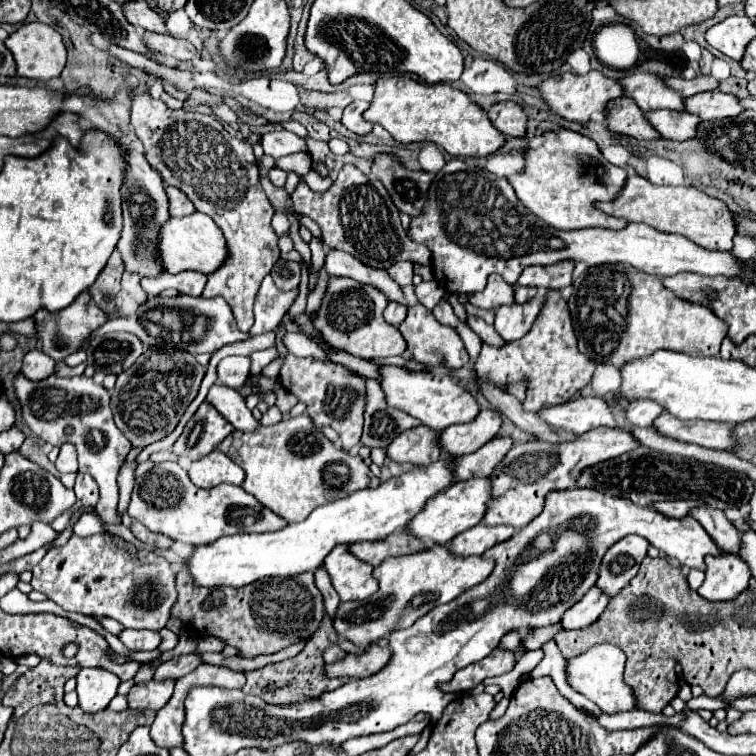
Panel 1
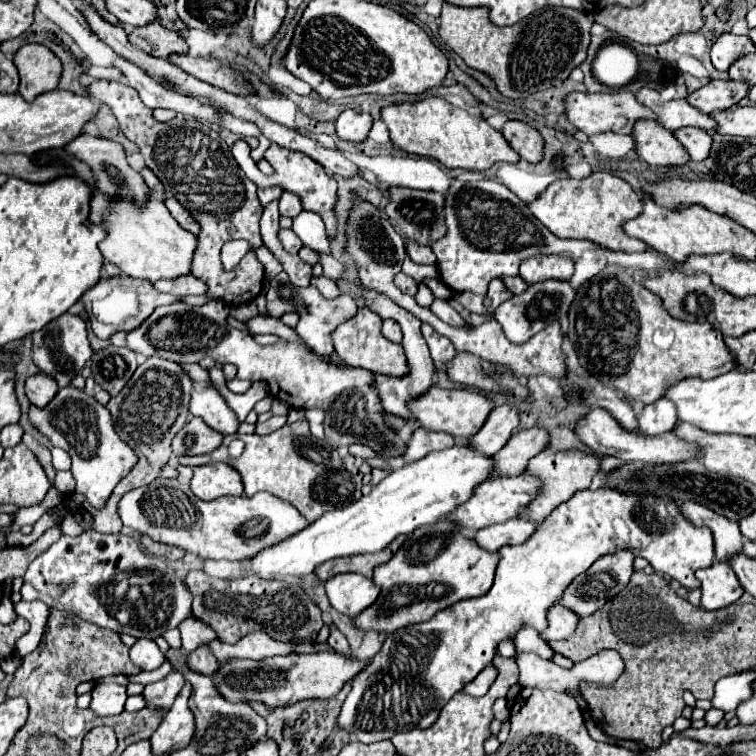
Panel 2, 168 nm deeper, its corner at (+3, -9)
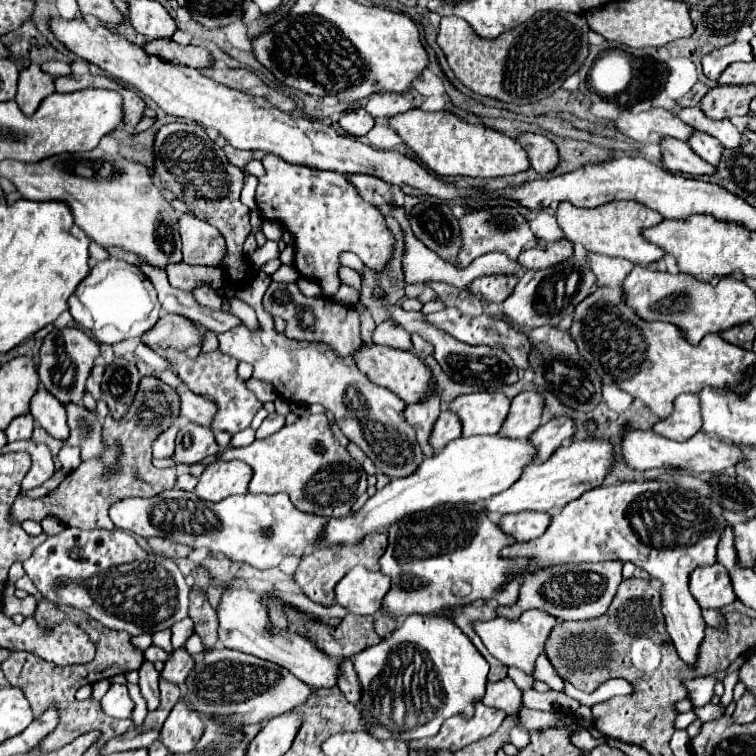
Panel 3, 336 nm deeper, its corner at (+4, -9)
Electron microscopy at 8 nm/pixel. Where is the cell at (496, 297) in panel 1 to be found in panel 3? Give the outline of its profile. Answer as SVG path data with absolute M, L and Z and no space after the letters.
M484 275L468 285L468 293L484 303L502 303L518 283L516 275Z

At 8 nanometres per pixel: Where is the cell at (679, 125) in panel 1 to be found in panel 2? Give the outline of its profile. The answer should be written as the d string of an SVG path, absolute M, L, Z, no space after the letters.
M683 127L679 131L675 131L679 143L687 149L687 153L691 155L693 161L703 161L709 157L709 149L711 149L711 135L703 129L693 129L693 127Z

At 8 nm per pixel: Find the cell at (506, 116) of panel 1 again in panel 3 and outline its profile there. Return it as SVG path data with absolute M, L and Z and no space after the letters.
M520 133L518 143L528 153L530 165L536 173L548 173L558 163L558 149L556 145L540 133Z

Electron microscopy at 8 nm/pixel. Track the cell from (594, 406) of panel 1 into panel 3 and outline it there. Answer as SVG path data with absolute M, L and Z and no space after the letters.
M624 425L620 433L620 453L628 467L632 469L652 469L652 467L664 467L664 469L682 469L682 471L696 471L696 473L718 473L724 467L732 467L738 461L742 461L742 453L736 445L724 443L718 437L706 435L698 431L698 435L678 443L670 441L666 437L660 437L652 431L642 431Z

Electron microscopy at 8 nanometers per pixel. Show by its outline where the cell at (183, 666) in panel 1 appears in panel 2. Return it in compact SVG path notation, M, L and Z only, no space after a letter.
M203 643L193 653L189 653L189 667L203 675L213 675L219 669L219 663L217 663L215 655L211 653L209 645Z

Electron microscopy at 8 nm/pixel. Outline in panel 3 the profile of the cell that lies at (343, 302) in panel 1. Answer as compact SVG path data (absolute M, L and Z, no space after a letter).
M364 343L358 351L354 351L352 357L354 357L354 363L358 365L358 369L362 373L366 373L370 381L374 381L376 385L388 387L406 403L420 401L422 397L426 397L434 389L434 385L430 385L432 383L430 369L410 351L390 349L390 347L382 347L382 345L374 345L374 343L372 345Z

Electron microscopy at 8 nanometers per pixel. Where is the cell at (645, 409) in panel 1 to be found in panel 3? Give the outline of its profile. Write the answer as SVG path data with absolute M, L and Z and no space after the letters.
M680 395L674 401L674 411L670 417L660 419L652 425L652 431L656 435L662 435L666 439L686 441L690 439L698 429L702 427L700 419L700 407L696 395Z

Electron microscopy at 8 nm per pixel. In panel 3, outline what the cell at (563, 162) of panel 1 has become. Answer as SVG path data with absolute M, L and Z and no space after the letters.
M610 201L606 205L598 205L592 209L574 207L572 203L560 203L558 211L556 211L556 219L568 241L580 243L584 249L594 251L594 253L602 253L608 257L622 257L636 265L652 263L666 255L658 245L648 243L640 235L642 227L656 225L658 221L662 221L662 215L648 209L646 205L642 205L638 201Z

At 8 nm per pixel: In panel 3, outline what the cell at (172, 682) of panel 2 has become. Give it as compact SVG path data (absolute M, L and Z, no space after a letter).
M176 649L172 653L172 657L166 661L160 677L166 679L168 683L176 683L182 685L186 683L186 675L194 669L194 661L192 657L186 653L186 649Z

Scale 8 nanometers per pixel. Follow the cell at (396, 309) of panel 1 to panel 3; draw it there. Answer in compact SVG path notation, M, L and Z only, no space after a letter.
M384 321L376 327L372 341L376 345L388 345L394 349L410 349L410 335L394 321Z

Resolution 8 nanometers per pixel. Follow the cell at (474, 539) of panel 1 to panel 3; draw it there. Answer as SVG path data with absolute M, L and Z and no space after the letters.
M536 511L502 515L502 519L498 521L498 527L502 529L502 533L508 533L516 541L536 539L546 531L548 525L550 525L550 515L548 513L536 513Z

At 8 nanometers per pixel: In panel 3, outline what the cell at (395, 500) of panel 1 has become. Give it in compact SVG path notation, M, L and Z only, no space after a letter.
M480 435L480 437L458 437L450 441L444 449L426 457L418 471L406 475L404 479L390 479L390 483L376 491L362 509L348 513L340 519L328 519L322 537L316 547L328 545L358 545L366 535L386 531L390 525L398 523L406 515L428 511L446 503L476 503L508 489L522 473L522 467L534 463L534 449L526 441L516 441L500 435Z

